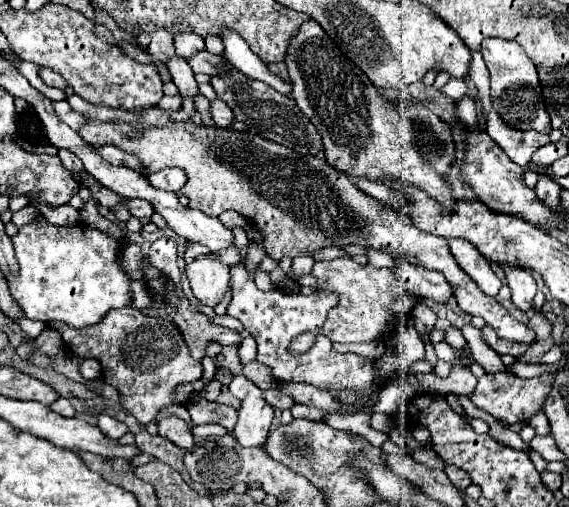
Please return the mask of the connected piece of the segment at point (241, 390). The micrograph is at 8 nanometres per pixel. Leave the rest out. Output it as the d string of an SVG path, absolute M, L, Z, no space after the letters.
M235 376L229 391L241 400L235 438L241 446L265 446L273 420L273 406L267 404L263 392L243 376Z

